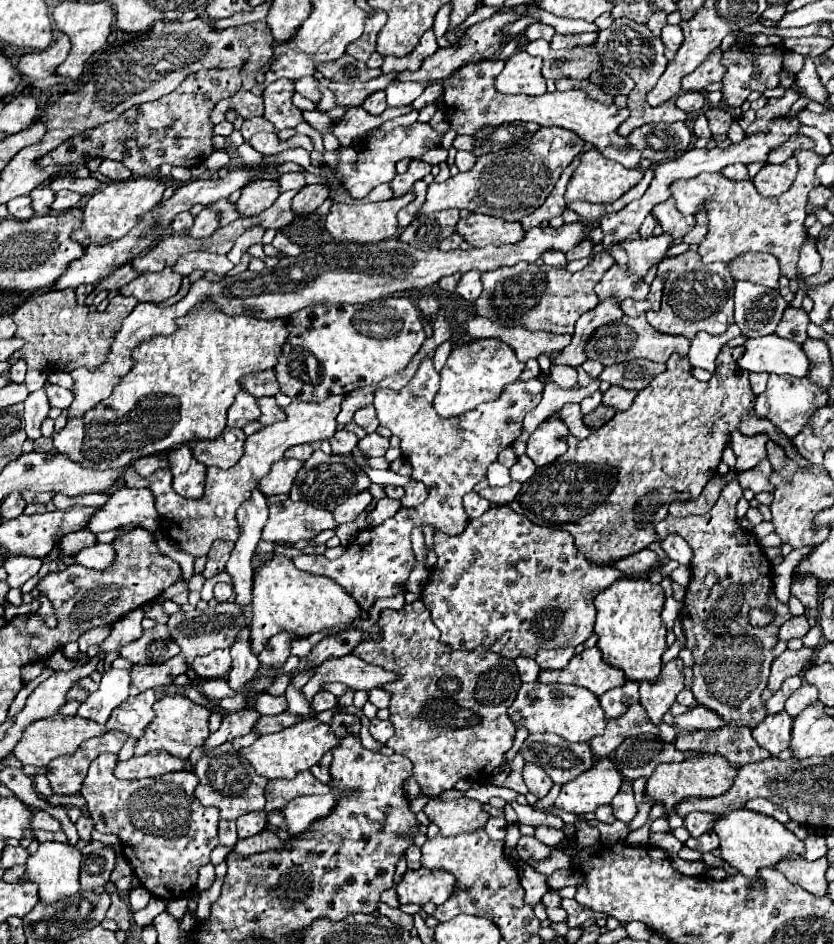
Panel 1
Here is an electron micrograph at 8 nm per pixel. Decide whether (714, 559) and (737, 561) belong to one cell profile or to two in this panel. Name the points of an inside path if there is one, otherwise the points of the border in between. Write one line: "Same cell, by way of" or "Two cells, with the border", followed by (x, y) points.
Same cell, by way of (726, 560)

